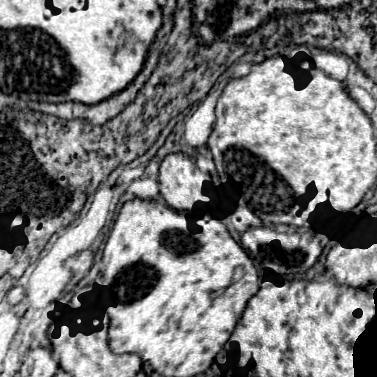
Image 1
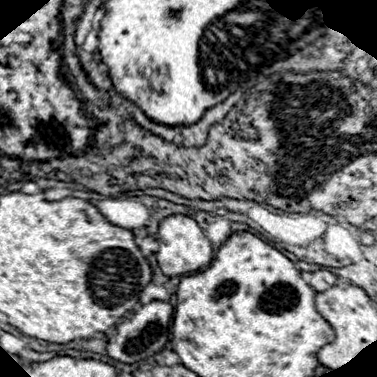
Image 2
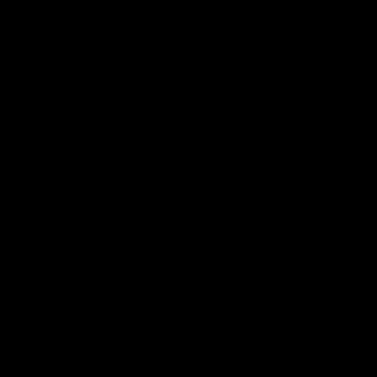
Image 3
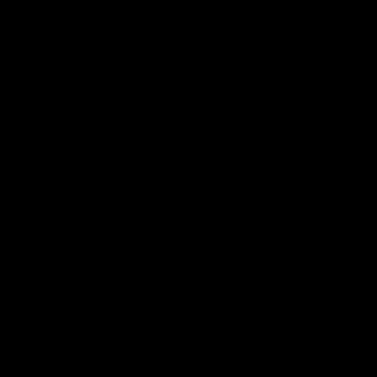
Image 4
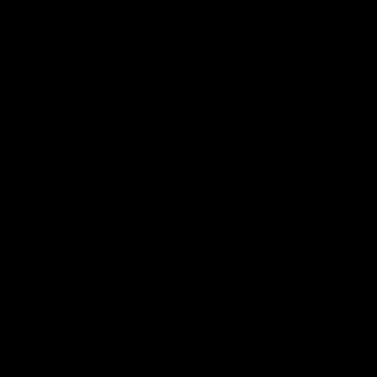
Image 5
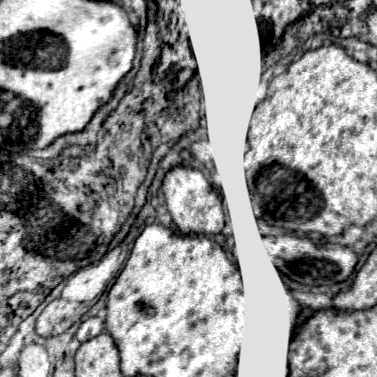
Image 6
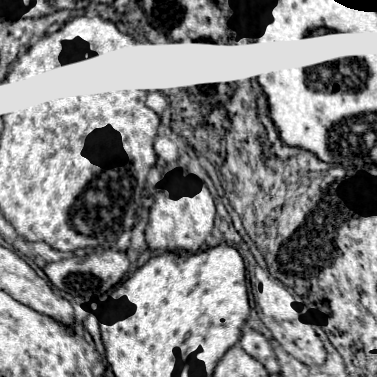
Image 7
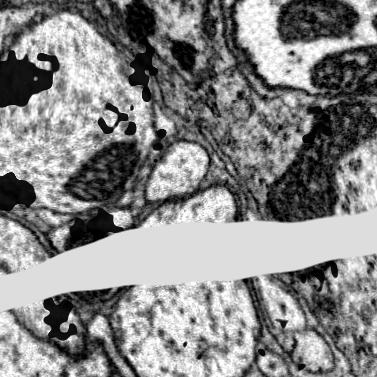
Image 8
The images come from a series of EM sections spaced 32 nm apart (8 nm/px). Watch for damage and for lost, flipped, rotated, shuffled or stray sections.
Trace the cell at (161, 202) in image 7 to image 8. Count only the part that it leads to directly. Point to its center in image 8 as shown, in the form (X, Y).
(181, 172)

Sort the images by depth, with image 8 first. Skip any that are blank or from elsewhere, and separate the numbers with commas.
8, 7, 6, 2, 1

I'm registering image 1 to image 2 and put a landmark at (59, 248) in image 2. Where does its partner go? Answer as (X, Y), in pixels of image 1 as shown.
(262, 122)

